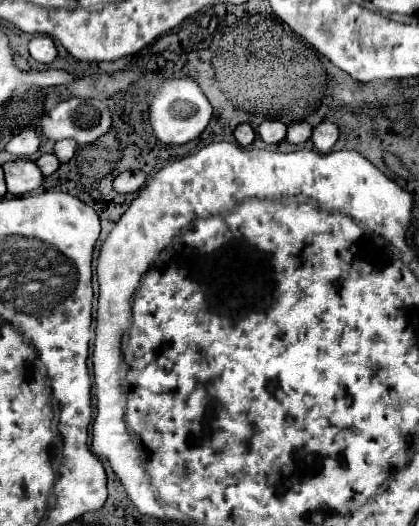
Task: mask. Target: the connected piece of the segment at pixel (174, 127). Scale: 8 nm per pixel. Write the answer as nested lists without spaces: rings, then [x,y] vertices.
[[[189,77],[165,81],[149,103],[149,123],[151,123],[155,137],[159,141],[171,143],[171,145],[183,145],[183,143],[199,137],[201,131],[207,127],[211,115],[213,115],[211,103],[203,95],[203,91],[195,83],[195,79],[189,79]]]

